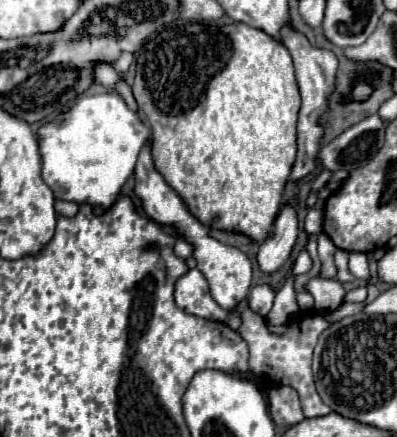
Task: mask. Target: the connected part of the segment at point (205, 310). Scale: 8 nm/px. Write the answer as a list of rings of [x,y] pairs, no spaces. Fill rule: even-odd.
[[[190,269],[186,275],[182,275],[176,281],[176,305],[184,309],[186,313],[192,313],[196,317],[212,319],[212,321],[224,321],[226,311],[210,297],[208,281],[198,269]]]

